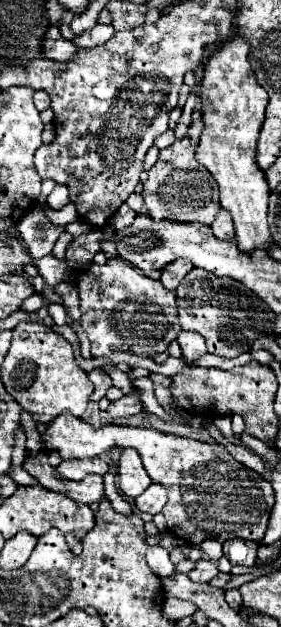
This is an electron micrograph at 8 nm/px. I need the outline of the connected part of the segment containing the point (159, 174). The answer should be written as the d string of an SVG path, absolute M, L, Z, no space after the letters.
M202 118L194 120L188 126L186 136L180 140L174 140L172 146L160 150L156 164L148 170L148 180L144 182L142 196L144 196L144 204L148 208L150 218L174 220L174 222L200 222L200 224L214 222L220 210L218 184L214 182L212 174L194 158L202 130L204 130Z

